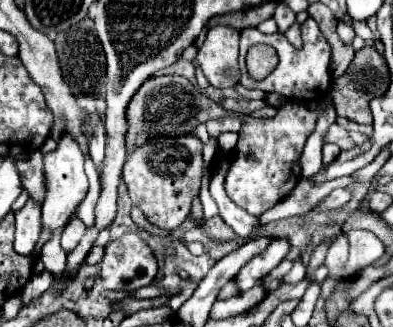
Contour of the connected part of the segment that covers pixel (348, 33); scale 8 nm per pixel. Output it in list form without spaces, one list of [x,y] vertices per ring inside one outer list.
[[[339,22],[339,24],[337,24],[337,34],[339,34],[339,38],[341,38],[345,44],[351,44],[353,38],[355,38],[355,30],[353,30],[351,22]]]

